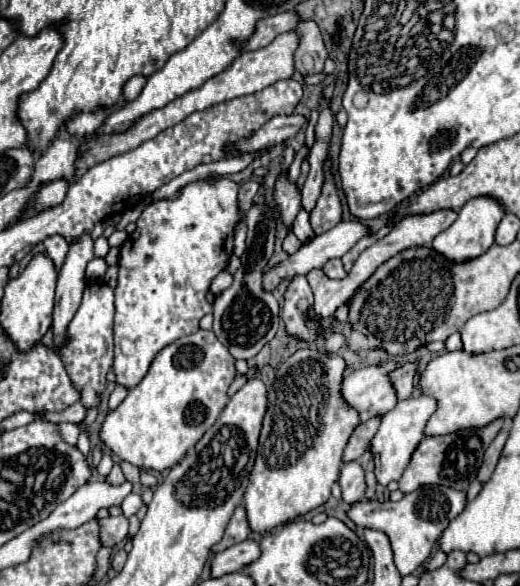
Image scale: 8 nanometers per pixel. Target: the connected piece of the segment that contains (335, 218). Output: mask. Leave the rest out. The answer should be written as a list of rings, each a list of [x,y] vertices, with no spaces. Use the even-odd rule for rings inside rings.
[[[330,155],[324,161],[324,183],[322,183],[322,193],[316,201],[316,207],[310,211],[310,223],[316,235],[332,229],[334,225],[340,223],[342,219],[342,203],[338,197],[338,189],[334,183],[334,175],[330,171],[332,161]]]

